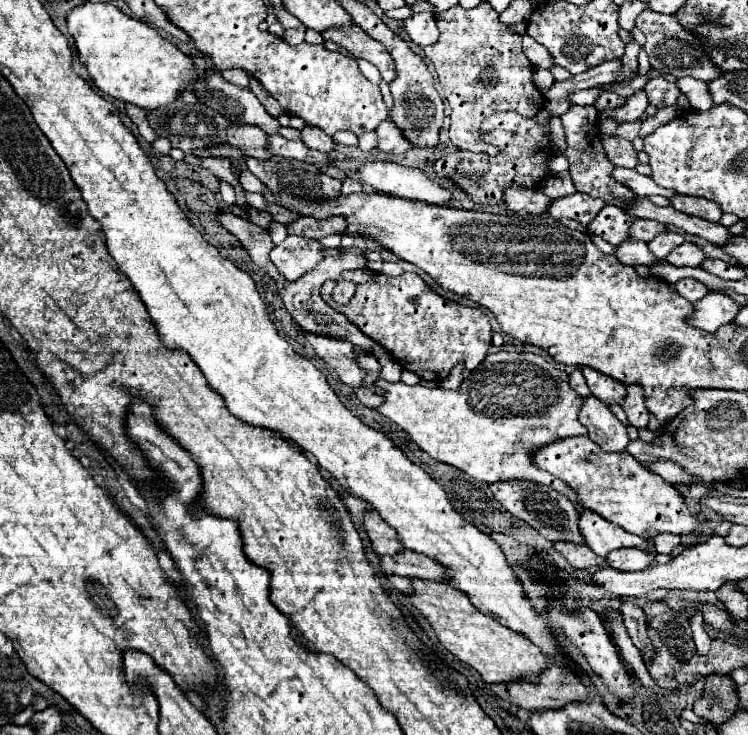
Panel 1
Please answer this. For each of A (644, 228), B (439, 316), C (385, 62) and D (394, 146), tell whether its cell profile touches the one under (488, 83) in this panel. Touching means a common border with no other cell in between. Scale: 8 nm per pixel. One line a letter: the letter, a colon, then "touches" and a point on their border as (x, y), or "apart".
A: apart
B: apart
C: apart
D: apart

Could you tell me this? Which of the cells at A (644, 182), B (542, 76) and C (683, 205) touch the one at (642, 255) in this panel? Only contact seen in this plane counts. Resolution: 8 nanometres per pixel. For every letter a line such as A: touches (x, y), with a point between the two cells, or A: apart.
A: apart
B: apart
C: apart

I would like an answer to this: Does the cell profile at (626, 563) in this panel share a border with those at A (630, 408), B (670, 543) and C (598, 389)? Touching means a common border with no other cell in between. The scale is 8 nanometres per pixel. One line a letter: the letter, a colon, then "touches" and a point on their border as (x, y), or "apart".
A: apart
B: touches (654, 546)
C: apart

